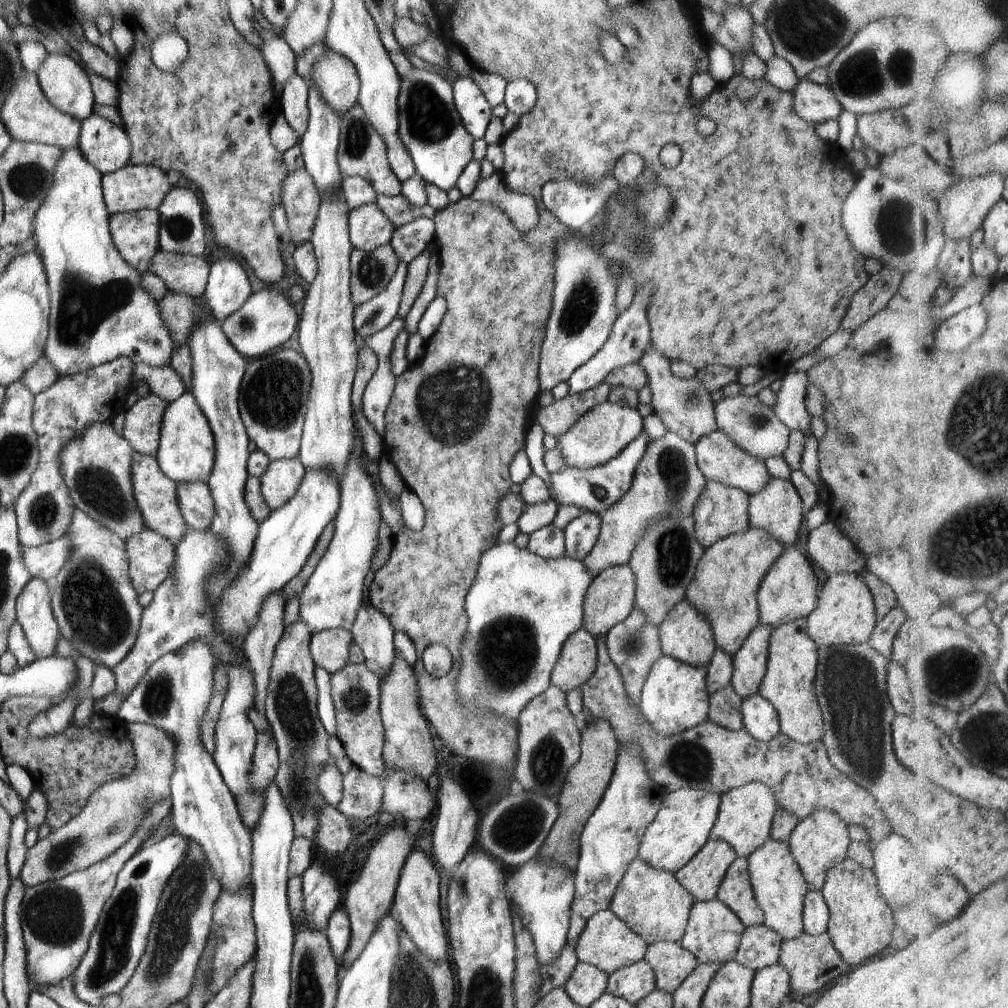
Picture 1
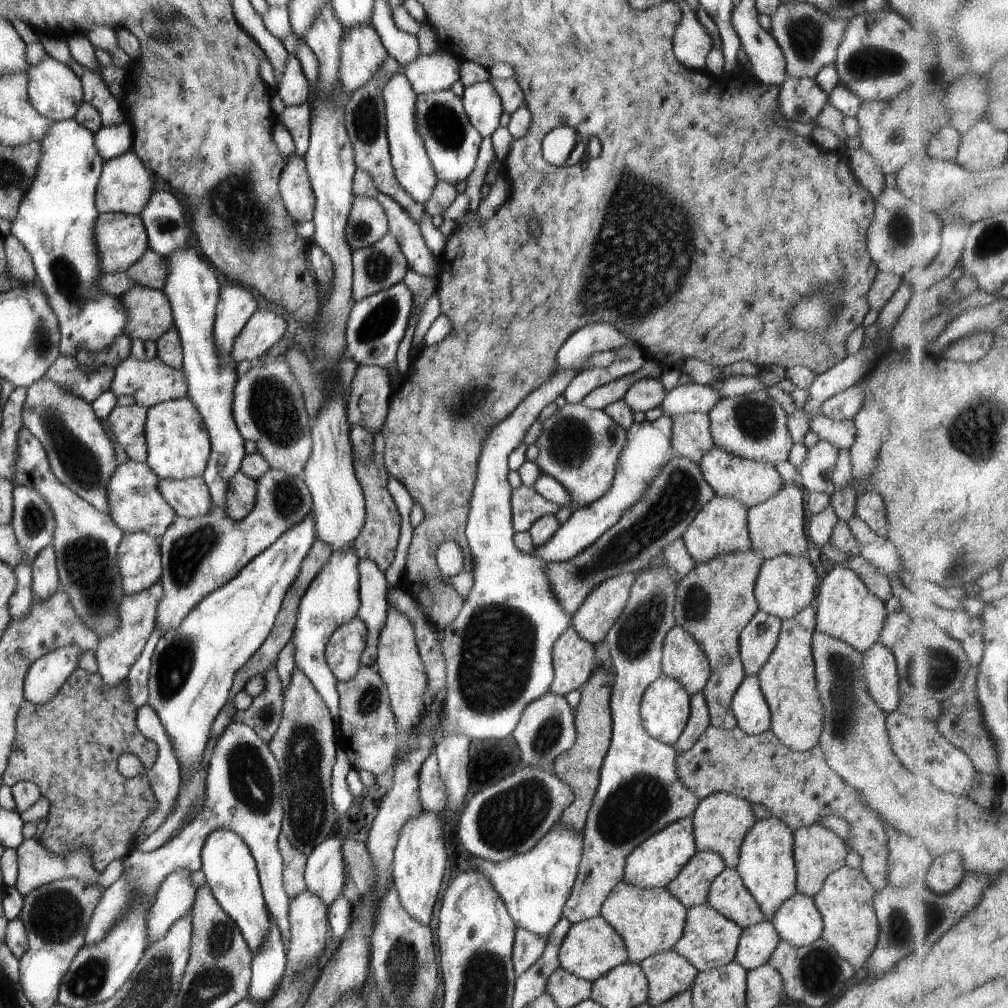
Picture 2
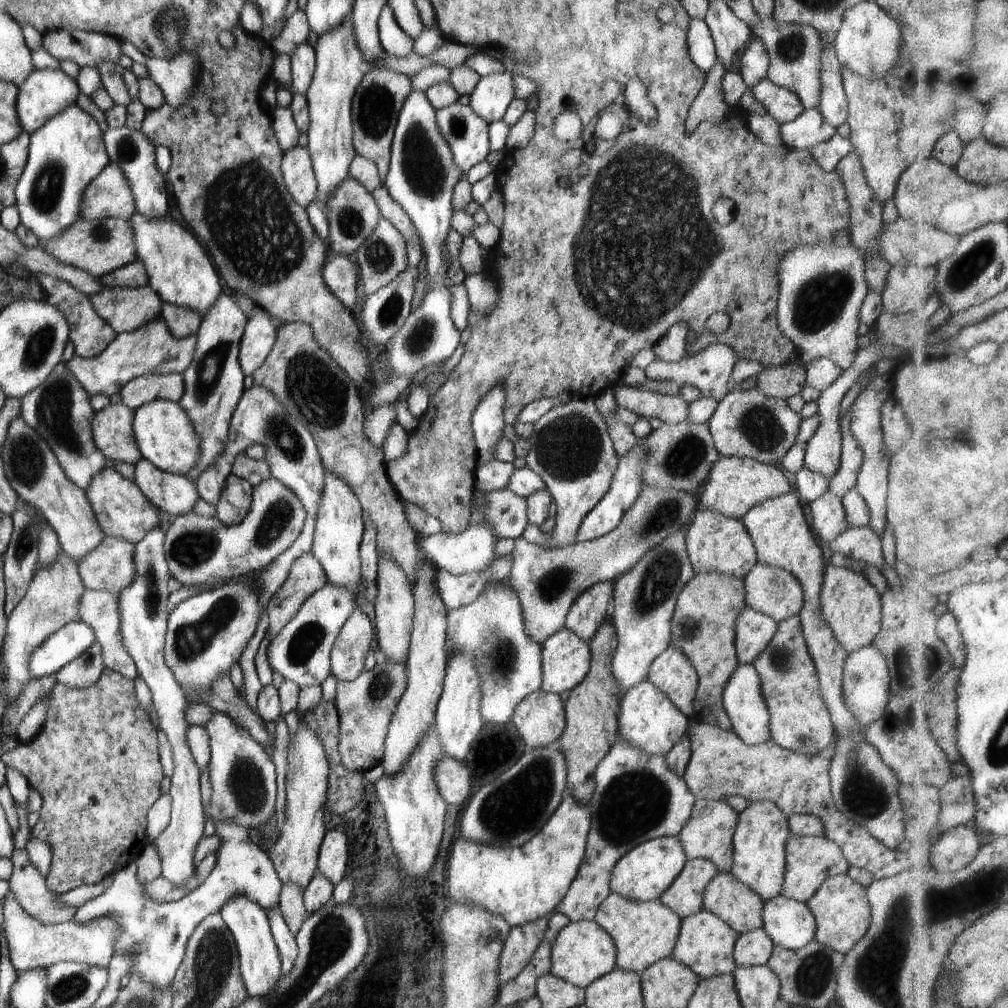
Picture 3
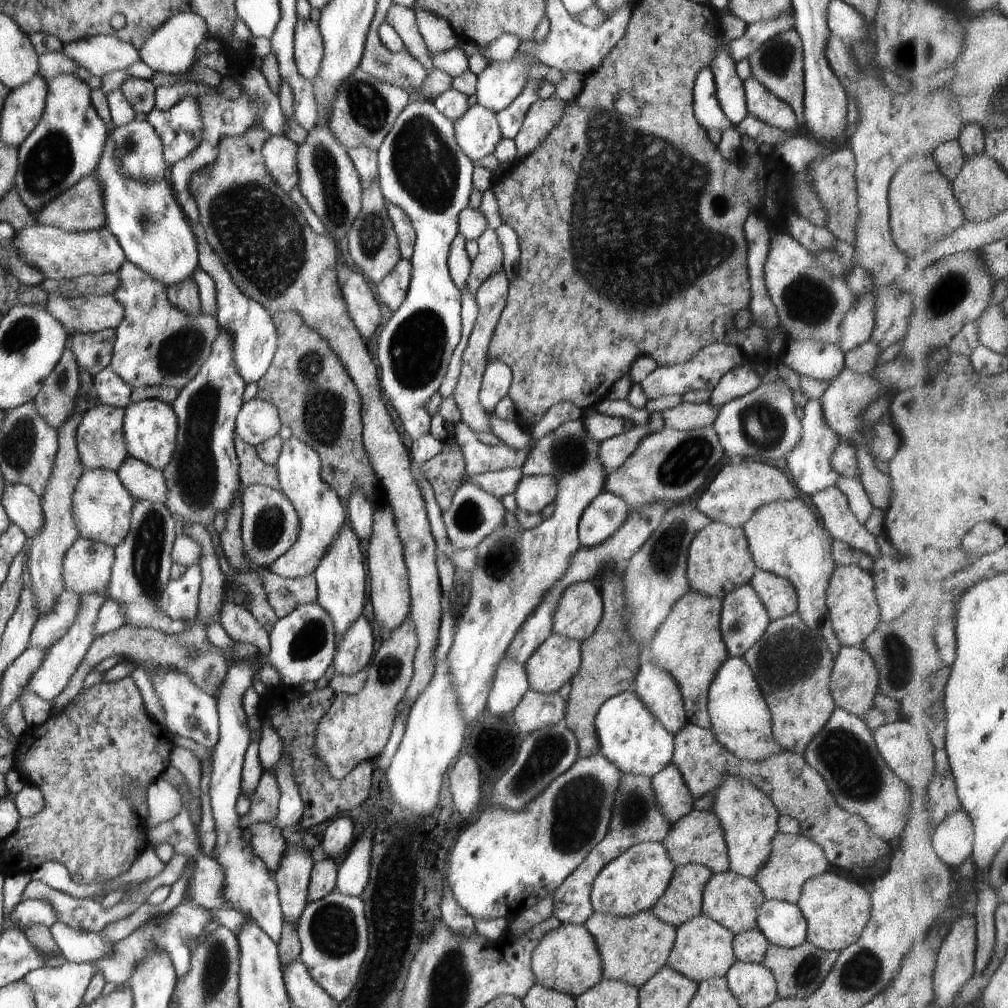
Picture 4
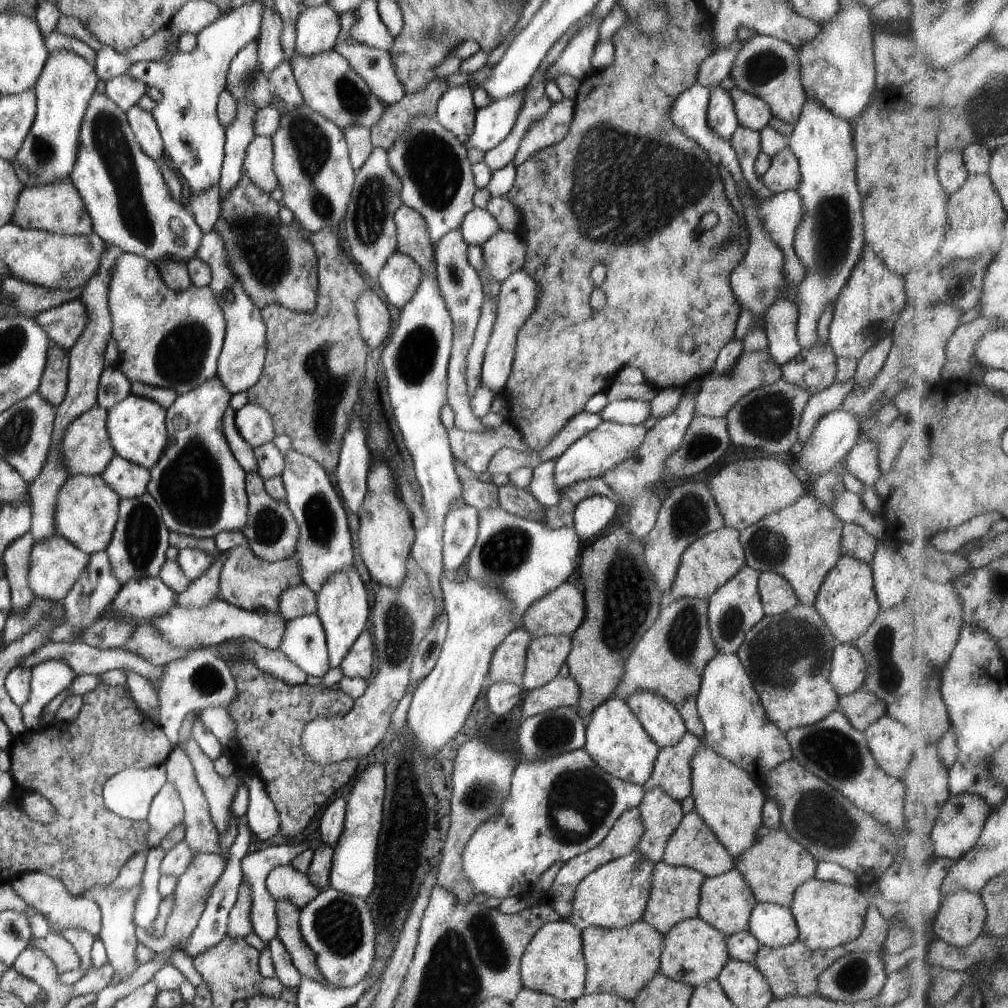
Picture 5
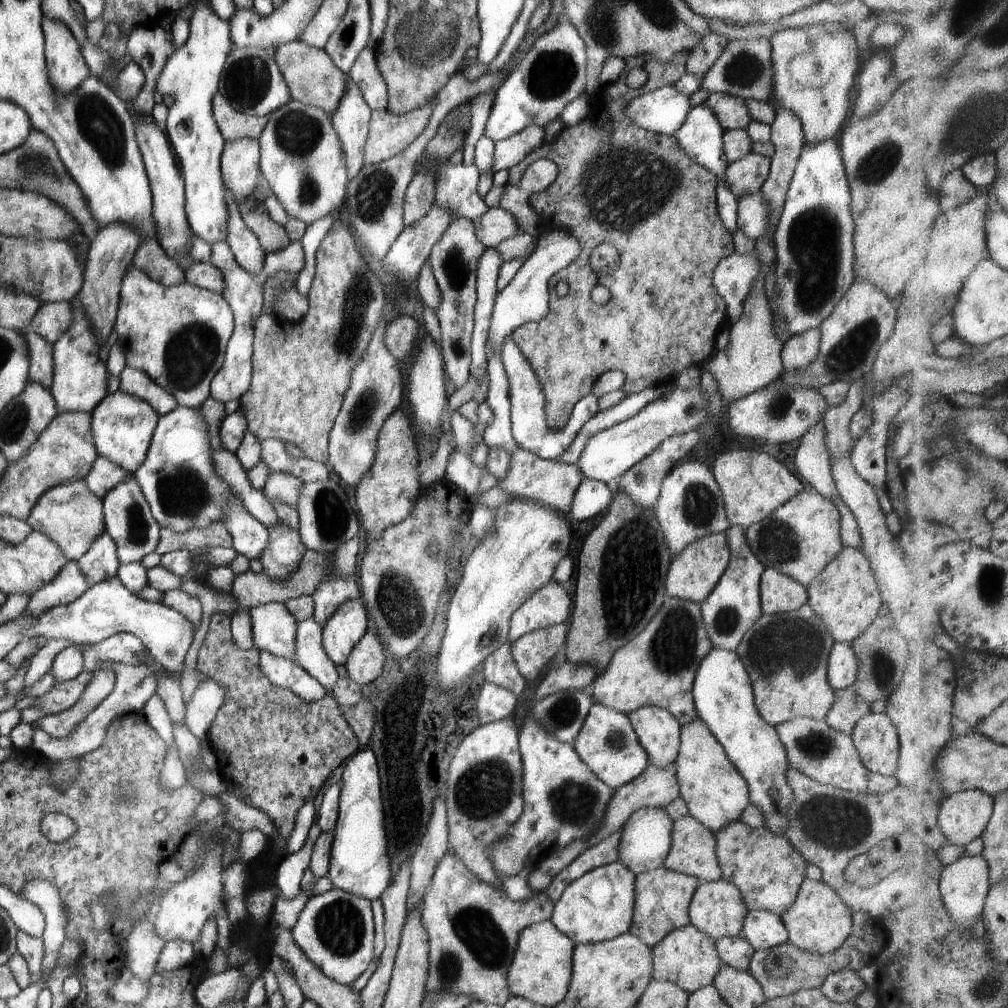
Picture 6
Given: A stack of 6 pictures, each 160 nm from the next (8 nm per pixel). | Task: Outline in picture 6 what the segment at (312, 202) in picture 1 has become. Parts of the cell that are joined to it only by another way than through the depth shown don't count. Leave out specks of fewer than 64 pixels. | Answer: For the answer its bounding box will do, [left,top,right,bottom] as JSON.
[222,138,263,201]

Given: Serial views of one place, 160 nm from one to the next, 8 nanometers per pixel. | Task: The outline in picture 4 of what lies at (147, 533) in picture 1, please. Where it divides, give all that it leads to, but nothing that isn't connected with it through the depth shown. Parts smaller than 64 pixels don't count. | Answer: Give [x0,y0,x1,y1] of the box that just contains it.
[63,537,114,595]

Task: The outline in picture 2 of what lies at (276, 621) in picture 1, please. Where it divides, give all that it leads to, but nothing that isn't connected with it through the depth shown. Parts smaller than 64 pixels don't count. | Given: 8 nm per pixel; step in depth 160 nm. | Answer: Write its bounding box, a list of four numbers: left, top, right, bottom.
[232,666,282,746]

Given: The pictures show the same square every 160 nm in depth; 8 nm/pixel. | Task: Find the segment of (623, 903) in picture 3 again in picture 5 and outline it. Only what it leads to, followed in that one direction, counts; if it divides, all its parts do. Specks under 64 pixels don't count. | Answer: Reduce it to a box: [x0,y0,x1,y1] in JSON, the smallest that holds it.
[581,920,664,1001]

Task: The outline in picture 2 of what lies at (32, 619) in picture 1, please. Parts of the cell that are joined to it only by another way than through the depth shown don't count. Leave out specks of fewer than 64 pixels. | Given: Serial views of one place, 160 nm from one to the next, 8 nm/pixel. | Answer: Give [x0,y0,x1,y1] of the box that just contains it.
[32,544,59,602]

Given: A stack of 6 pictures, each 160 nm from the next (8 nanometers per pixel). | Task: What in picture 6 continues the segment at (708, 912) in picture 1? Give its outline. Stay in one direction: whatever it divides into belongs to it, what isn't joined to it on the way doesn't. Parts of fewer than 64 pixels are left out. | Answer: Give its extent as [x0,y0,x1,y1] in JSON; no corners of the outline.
[652,925,723,993]

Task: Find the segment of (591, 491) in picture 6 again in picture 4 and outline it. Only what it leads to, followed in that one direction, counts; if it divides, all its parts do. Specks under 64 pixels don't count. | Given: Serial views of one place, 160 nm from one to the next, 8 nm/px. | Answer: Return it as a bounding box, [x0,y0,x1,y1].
[579,491,630,548]

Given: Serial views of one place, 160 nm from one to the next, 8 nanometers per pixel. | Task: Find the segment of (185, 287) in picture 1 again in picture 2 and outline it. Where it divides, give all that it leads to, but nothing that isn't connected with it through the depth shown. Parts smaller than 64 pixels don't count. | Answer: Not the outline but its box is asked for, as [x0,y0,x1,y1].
[125,249,168,291]

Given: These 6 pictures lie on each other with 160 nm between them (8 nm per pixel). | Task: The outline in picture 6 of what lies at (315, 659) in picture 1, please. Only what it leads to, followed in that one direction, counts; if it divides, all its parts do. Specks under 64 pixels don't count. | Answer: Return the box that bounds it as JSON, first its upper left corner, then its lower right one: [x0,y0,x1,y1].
[344,634,385,687]

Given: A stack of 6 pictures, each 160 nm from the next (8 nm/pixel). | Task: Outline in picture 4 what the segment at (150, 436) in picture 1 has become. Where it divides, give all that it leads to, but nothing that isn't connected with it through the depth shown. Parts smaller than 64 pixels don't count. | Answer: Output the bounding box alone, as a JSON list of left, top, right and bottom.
[75,402,129,472]

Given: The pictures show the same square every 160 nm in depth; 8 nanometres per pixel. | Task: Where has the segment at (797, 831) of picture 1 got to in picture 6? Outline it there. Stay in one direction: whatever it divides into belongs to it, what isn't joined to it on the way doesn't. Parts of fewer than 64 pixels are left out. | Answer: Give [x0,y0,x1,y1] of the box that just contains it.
[715,821,808,915]

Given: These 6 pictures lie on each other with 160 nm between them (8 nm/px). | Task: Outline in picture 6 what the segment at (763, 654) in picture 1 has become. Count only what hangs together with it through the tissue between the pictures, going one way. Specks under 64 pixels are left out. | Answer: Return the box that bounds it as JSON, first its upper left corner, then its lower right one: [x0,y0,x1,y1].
[701,525,765,652]

